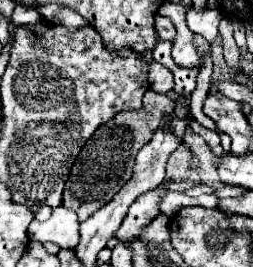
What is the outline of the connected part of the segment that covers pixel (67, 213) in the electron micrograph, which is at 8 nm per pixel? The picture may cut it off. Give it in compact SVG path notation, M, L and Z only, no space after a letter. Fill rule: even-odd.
M55 207L47 221L33 221L29 225L29 237L43 243L53 241L65 249L75 249L79 243L79 223L81 221L75 211L67 207Z

